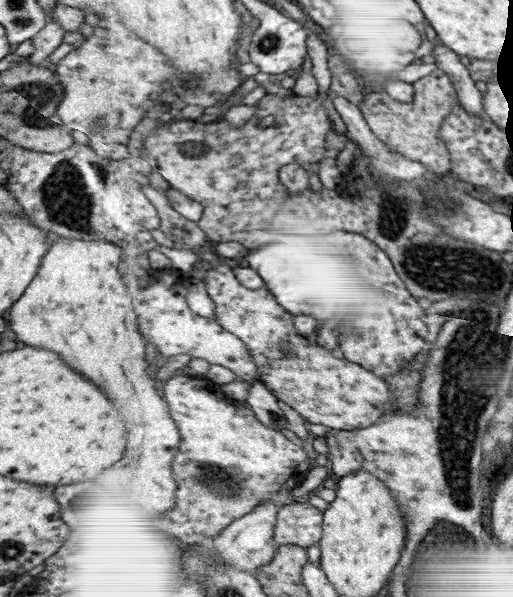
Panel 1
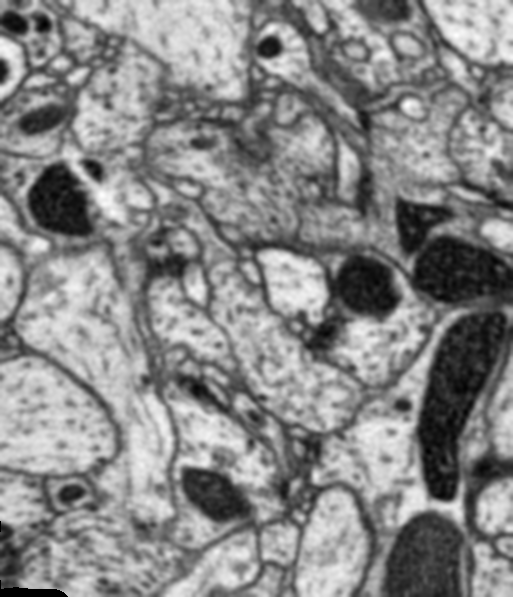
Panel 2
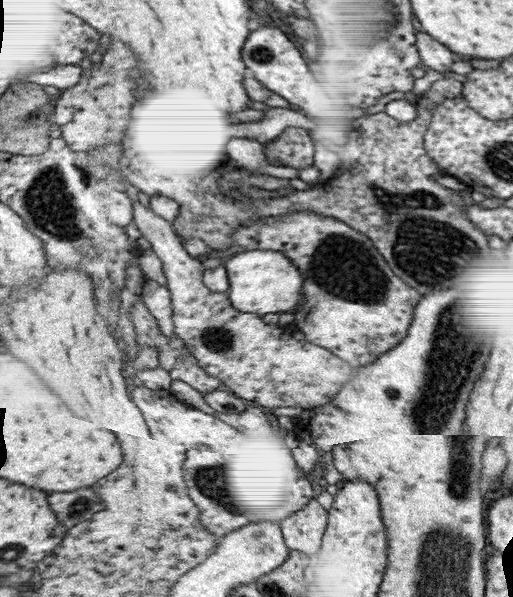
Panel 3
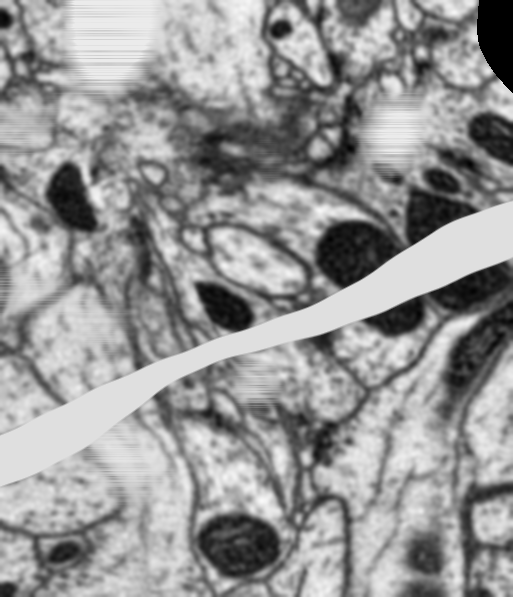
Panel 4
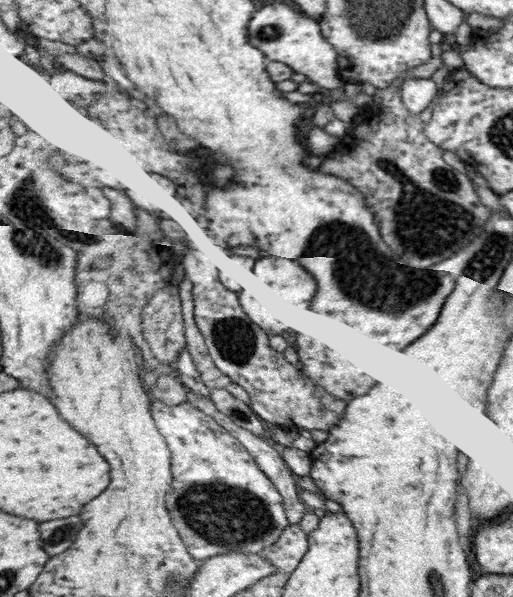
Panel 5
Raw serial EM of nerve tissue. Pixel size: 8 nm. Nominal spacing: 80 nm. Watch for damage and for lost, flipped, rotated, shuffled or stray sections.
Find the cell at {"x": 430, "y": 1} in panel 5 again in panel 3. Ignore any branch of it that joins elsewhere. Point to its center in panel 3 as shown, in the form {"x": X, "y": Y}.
{"x": 437, "y": 56}

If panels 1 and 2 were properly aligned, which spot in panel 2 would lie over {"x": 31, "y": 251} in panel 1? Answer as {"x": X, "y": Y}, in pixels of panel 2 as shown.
{"x": 18, "y": 252}

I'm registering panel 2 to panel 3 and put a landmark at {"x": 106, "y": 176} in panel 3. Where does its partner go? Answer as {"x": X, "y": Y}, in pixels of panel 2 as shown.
{"x": 120, "y": 170}

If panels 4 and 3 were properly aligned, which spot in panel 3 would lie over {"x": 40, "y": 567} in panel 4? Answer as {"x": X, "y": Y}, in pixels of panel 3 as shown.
{"x": 49, "y": 529}

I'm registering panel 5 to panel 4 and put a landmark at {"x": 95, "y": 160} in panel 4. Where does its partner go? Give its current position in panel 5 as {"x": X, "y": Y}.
{"x": 60, "y": 165}

